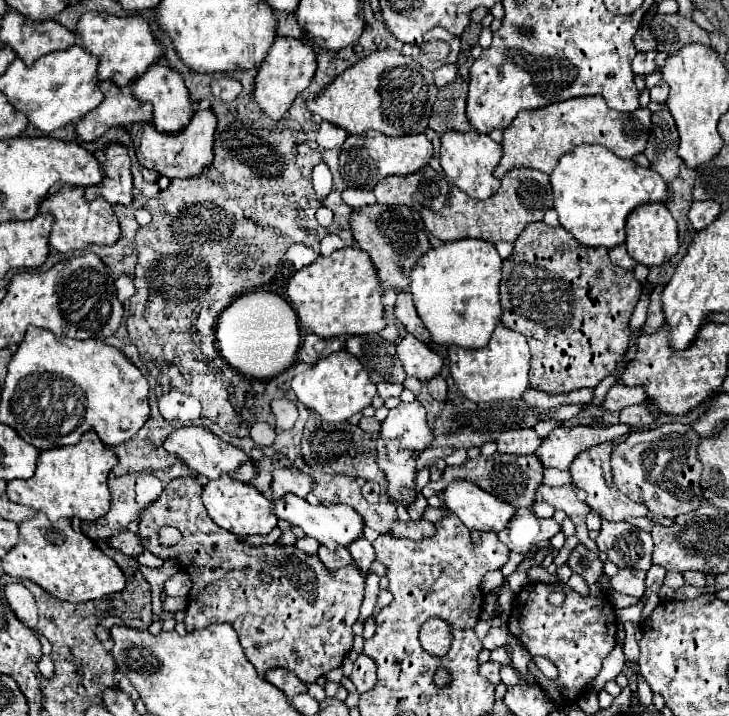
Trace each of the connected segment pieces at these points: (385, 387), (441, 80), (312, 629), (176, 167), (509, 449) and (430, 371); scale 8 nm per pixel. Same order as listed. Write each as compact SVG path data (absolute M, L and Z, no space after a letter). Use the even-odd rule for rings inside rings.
M380 383L378 385L378 395L382 399L388 399L388 397L398 397L402 393L402 385L394 385L394 383Z
M442 65L440 69L434 71L434 81L438 87L444 87L446 83L454 81L458 75L458 67L456 65Z
M178 477L164 487L160 497L150 503L138 519L138 535L142 537L144 549L162 559L174 557L192 579L184 619L186 631L196 631L212 623L230 621L240 637L246 657L256 667L260 677L264 677L264 673L270 669L282 667L296 673L308 685L314 683L320 675L340 667L344 655L352 649L352 625L360 615L360 605L364 599L364 577L360 575L360 571L356 567L330 571L322 565L318 555L308 555L294 545L248 545L230 531L222 531L222 527L218 527L208 517L200 495L202 485L196 477ZM164 525L172 525L182 533L182 541L174 547L160 547L158 543L158 531ZM260 573L268 573L272 581L262 583Z
M196 111L190 125L178 133L160 133L152 123L136 123L130 131L138 161L152 171L158 171L170 179L186 179L202 173L210 167L214 157L214 133L216 115L212 111Z
M512 429L500 433L496 439L498 453L510 453L510 455L530 455L540 447L542 439L534 433L534 429Z
M404 333L402 339L398 341L398 357L404 363L406 375L416 377L422 383L440 375L442 365L444 365L444 361L438 357L438 353L430 351L428 345L418 341L410 333Z

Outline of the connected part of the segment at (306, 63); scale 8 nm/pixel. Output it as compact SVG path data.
M276 37L256 75L254 97L260 109L266 111L266 115L272 119L282 119L290 109L292 101L298 97L298 93L302 93L308 87L314 71L316 71L316 53L312 51L312 47L294 37Z

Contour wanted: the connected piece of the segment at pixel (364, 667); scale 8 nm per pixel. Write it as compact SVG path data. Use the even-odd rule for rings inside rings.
M360 655L354 663L350 679L356 685L358 693L370 691L376 685L376 665L374 665L374 661L368 659L366 655Z

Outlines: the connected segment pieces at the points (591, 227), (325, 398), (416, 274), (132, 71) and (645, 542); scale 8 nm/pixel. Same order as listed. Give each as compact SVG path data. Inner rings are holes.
M580 145L566 153L550 175L554 191L554 209L560 225L582 245L612 249L624 243L624 225L628 215L644 203L666 203L670 187L650 169L642 169L632 159L620 159L602 145Z
M336 351L328 357L318 359L318 363L312 365L308 371L298 373L292 379L292 391L302 405L316 411L324 421L338 423L368 407L372 403L372 397L376 395L376 385L370 381L366 369L354 355L350 355L348 351Z
M460 239L432 247L410 273L410 293L414 295L414 305L426 329L432 333L438 345L460 345L464 349L480 349L492 337L494 327L500 321L500 293L498 285L502 279L502 259L494 245L482 239Z
M84 13L78 23L78 37L84 41L86 51L100 57L98 75L100 79L110 79L118 87L128 87L134 79L138 79L150 65L164 57L164 47L150 31L148 19L134 17L114 17L102 13Z
M602 521L596 545L606 553L608 561L620 569L642 569L648 571L652 565L652 537L648 531L632 527L630 523Z

